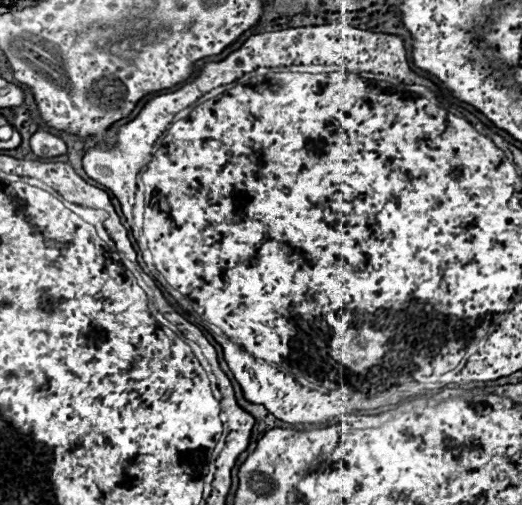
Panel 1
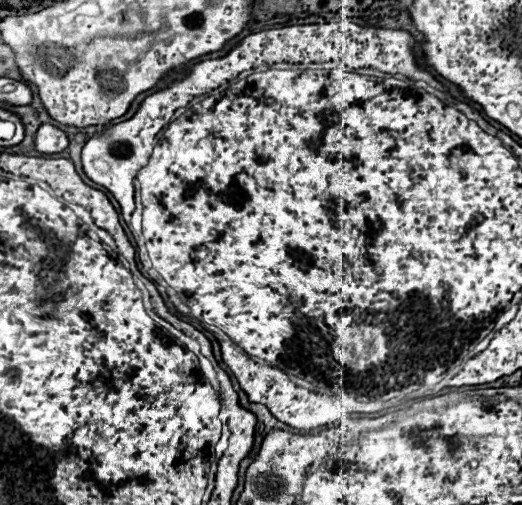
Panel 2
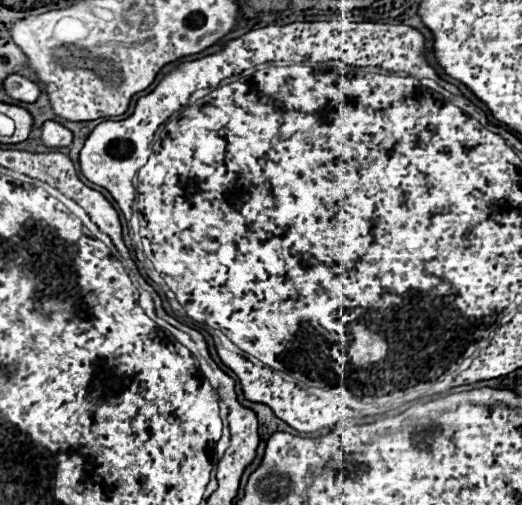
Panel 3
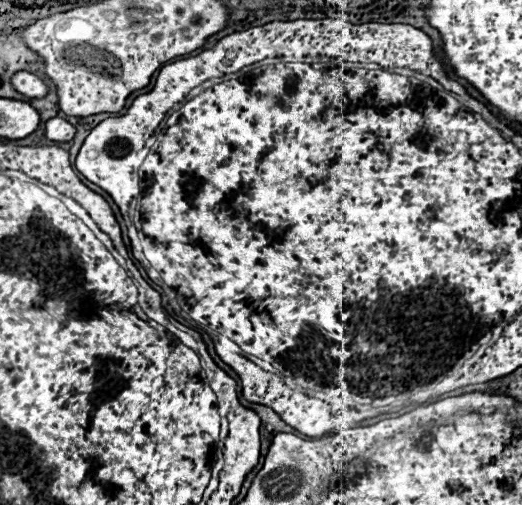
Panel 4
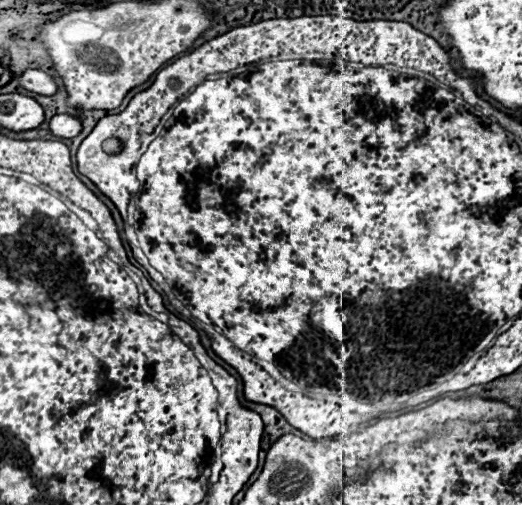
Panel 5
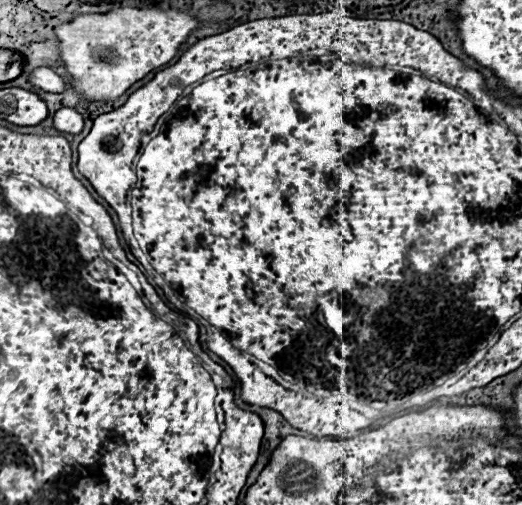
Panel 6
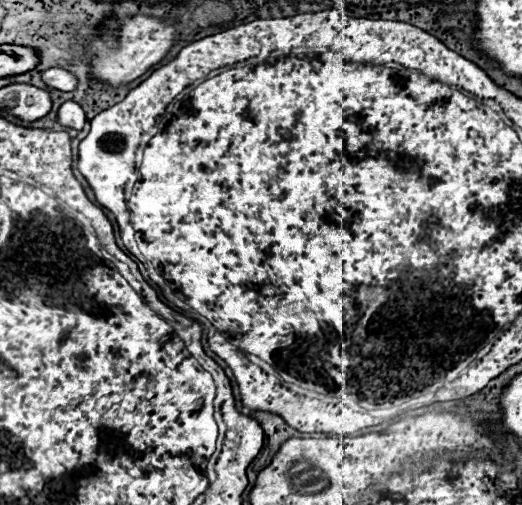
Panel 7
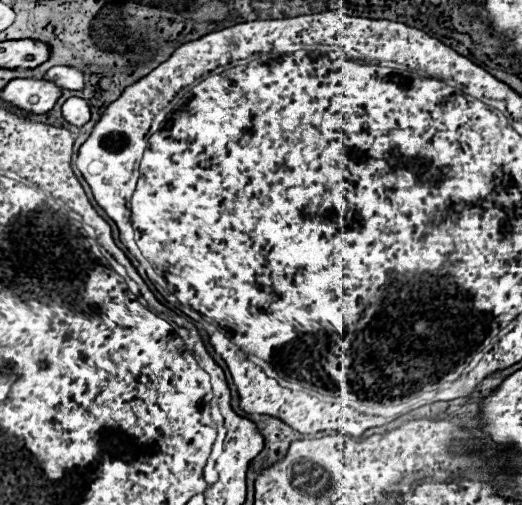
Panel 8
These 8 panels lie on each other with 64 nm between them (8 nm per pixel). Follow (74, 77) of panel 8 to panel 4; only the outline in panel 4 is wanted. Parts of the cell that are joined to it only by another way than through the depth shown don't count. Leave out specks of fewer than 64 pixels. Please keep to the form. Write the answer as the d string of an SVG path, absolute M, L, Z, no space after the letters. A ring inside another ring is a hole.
M24 70L12 76L12 84L26 98L44 98L50 90L48 84L44 82L44 78L40 78L34 72L24 72Z

